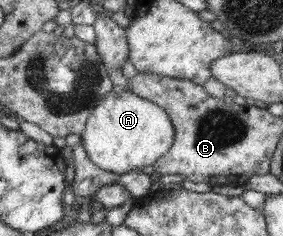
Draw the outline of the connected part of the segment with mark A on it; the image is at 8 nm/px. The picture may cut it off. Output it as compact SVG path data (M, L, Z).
M113 89L94 107L80 141L97 167L122 174L153 165L174 145L174 135L173 121L162 107L131 91Z

